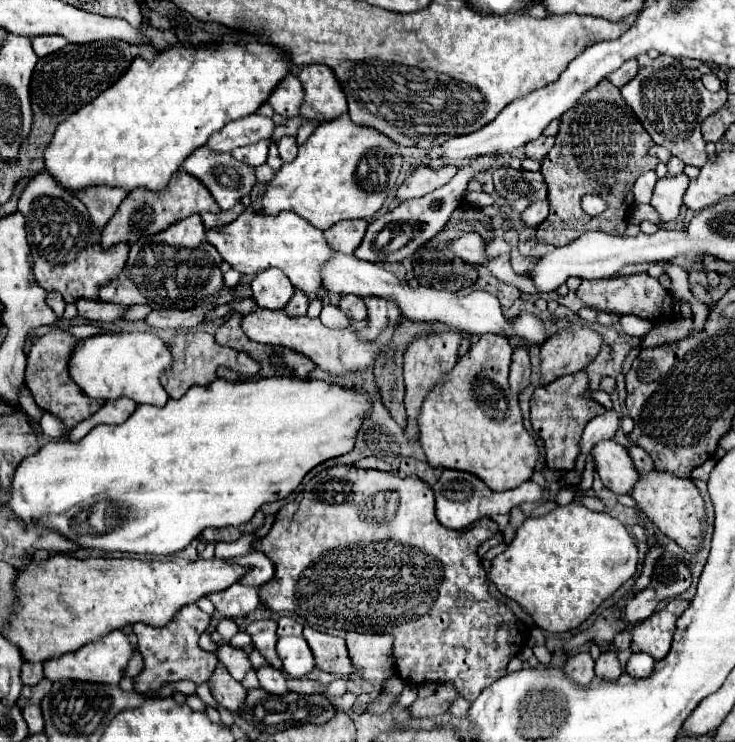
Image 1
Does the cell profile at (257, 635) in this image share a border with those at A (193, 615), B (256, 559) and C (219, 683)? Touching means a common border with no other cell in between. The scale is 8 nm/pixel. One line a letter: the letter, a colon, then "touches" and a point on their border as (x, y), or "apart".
A: apart
B: apart
C: apart

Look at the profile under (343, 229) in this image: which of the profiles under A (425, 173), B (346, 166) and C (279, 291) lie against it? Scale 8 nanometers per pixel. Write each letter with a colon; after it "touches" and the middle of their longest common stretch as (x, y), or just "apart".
A: apart
B: touches (347, 219)
C: apart

